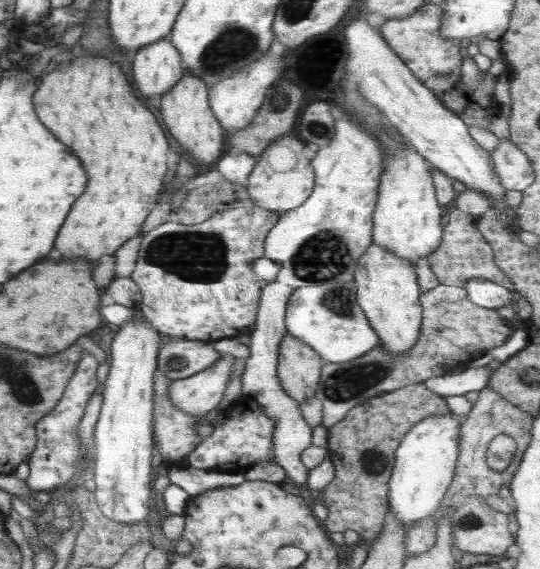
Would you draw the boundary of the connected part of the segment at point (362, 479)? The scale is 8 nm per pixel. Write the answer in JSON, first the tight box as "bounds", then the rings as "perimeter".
{"bounds":[323,382,450,540],"perimeter":[[[419,382],[373,396],[350,409],[333,427],[327,427],[328,457],[334,465],[334,478],[324,489],[323,501],[329,513],[323,527],[329,533],[353,530],[365,540],[374,540],[381,534],[388,514],[389,478],[401,439],[425,417],[450,412],[442,395],[429,391],[423,382]]]}

